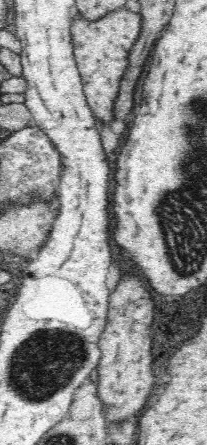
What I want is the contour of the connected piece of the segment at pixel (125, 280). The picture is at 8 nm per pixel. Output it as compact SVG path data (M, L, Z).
M123 272L112 292L109 294L108 318L105 330L101 333L98 346L101 358L97 366L97 394L104 404L104 417L108 424L119 424L121 420L127 420L131 416L137 416L147 398L153 390L153 353L151 349L151 322L153 322L153 310L155 301L151 300L149 290L143 286L143 280L139 280L133 274Z

